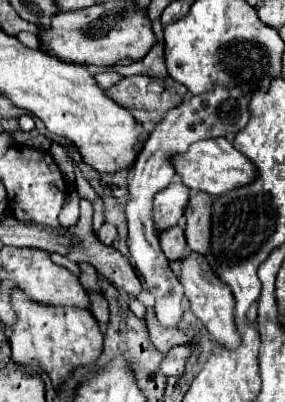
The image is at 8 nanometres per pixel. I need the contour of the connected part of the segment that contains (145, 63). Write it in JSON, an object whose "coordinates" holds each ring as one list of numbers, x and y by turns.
{"coordinates":[[160,19,152,22,152,29,158,41,148,51,148,55,132,65,112,65,110,71,120,73,122,77,128,77,128,75,152,75,152,77,162,77,162,79,168,77,168,67,164,59,163,27]]}

